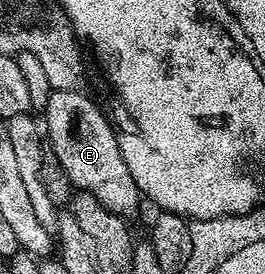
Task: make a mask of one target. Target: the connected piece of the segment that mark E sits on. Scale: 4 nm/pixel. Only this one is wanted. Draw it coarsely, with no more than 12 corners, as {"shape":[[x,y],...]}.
{"shape":[[55,89],[47,145],[74,190],[133,219],[143,202],[112,120]]}

